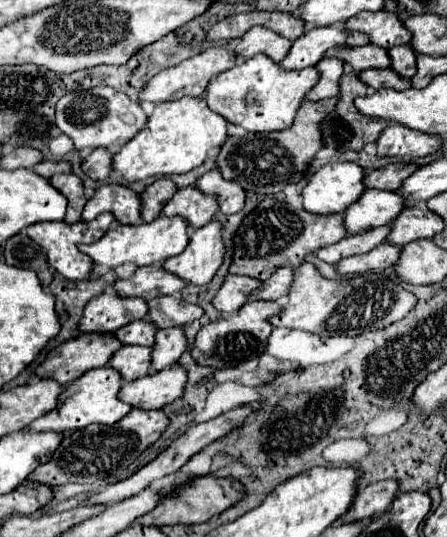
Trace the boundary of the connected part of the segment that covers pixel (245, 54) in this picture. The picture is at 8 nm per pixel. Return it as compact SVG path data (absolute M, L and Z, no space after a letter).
M256 26L242 36L238 46L234 48L234 54L238 60L248 60L256 54L266 54L274 62L280 62L282 58L286 58L290 46L292 46L290 40L278 38L278 34L274 34L272 30Z

